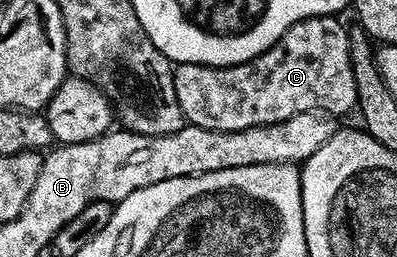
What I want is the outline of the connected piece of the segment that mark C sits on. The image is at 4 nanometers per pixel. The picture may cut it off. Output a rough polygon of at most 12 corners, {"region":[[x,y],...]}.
{"region":[[311,16],[241,64],[176,64],[191,127],[357,107],[349,29]]}

